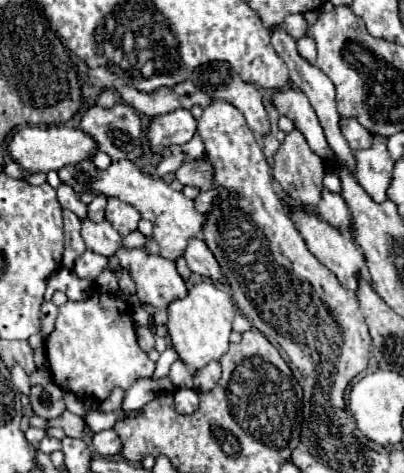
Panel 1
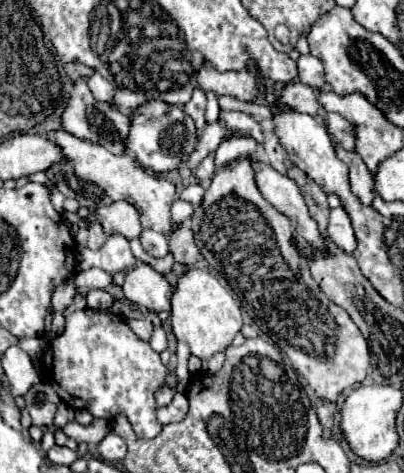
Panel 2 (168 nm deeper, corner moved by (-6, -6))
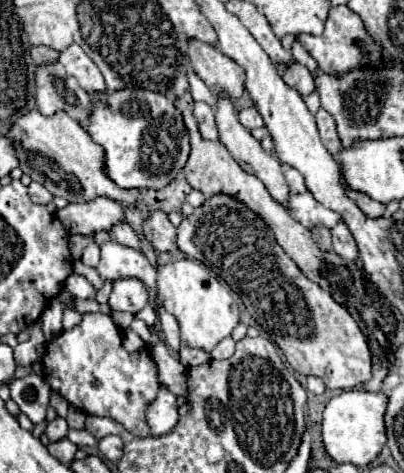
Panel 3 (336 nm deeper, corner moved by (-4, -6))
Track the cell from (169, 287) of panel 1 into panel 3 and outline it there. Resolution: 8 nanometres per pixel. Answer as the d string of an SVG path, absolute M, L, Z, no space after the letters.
M123 278L113 282L113 292L109 298L109 306L113 310L127 310L137 314L147 304L149 304L149 290L141 280Z

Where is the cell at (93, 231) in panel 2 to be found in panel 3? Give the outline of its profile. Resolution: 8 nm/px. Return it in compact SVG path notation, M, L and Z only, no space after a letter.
M89 242L87 248L83 250L83 258L81 260L87 266L97 266L97 262L99 262L99 244L97 242Z

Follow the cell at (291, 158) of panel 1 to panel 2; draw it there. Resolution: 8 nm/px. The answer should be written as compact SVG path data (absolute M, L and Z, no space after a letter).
M297 166L291 168L291 170L287 172L287 176L297 182L299 190L301 190L301 194L303 194L303 200L305 200L305 204L307 204L307 208L309 208L309 216L317 222L319 232L321 232L323 238L327 240L327 238L329 238L329 236L327 236L327 222L329 222L327 194L325 194L311 178L307 178Z

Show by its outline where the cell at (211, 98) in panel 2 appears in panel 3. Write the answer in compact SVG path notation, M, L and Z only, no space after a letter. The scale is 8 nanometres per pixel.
M189 70L189 92L191 92L191 96L193 96L193 100L203 100L203 102L207 102L209 106L215 106L215 100L217 100L217 96L205 86L205 82L203 80L199 80L197 78L197 74L193 72L193 70Z

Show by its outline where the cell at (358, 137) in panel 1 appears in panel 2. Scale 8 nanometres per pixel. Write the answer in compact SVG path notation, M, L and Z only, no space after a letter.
M327 114L325 122L327 122L327 132L333 138L333 144L341 146L343 150L353 150L355 134L351 122L347 122L341 114Z

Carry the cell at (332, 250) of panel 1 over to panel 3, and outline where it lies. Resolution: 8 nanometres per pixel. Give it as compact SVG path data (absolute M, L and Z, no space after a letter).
M219 98L219 100L217 100L217 104L215 104L215 118L217 118L217 128L219 128L219 138L221 138L221 142L225 144L225 148L229 150L229 154L237 160L237 164L239 164L245 172L257 176L257 178L265 184L265 188L267 188L267 192L271 194L273 200L277 200L279 204L287 206L287 200L289 200L289 186L287 186L287 182L285 182L285 176L283 176L283 170L281 170L281 162L279 162L275 156L263 152L261 146L259 146L259 142L249 134L249 130L241 126L241 122L237 120L237 114L235 114L235 110L233 110L233 102L231 102L229 98Z

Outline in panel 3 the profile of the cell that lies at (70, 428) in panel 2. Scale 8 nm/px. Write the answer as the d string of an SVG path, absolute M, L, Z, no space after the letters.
M81 428L81 430L69 430L67 438L77 444L77 446L93 446L97 444L97 438L87 430L87 428Z

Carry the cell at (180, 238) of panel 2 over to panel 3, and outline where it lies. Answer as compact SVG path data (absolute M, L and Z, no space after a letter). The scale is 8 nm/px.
M153 212L143 224L145 238L153 244L157 252L177 252L177 228L169 222L165 212Z

